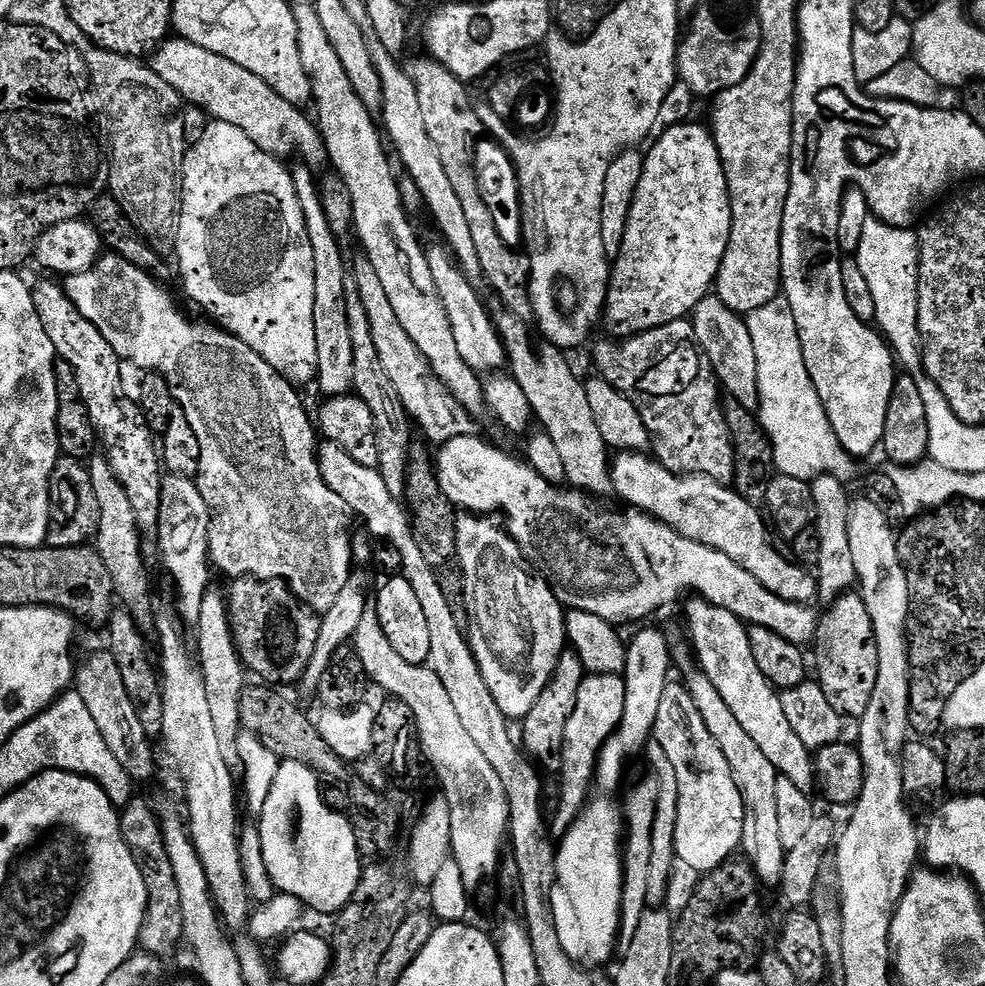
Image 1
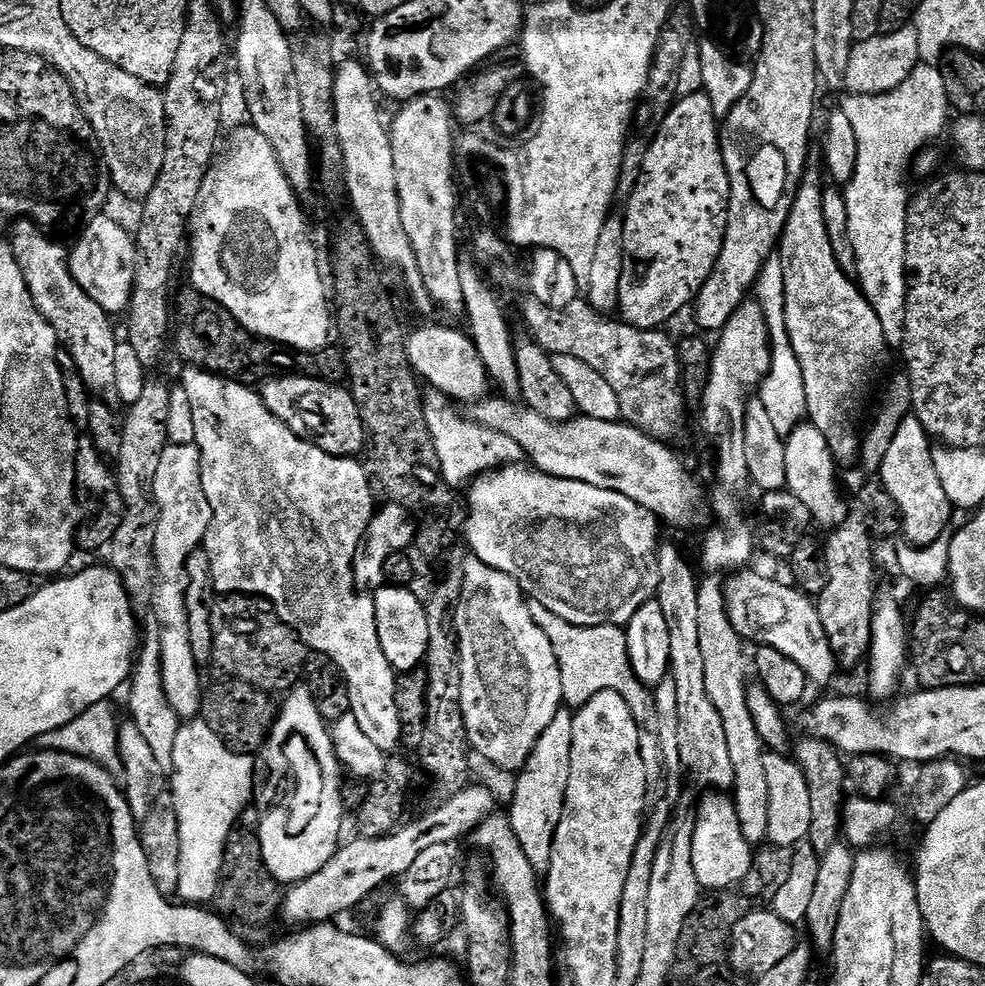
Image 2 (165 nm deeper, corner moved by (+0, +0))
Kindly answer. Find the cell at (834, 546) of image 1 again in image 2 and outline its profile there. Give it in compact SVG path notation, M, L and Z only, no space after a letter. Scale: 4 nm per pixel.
M810 422L798 425L786 438L786 488L794 494L794 498L802 498L806 510L810 510L813 525L818 529L835 530L849 519L848 504L840 493L840 484L836 481L838 461L833 456L826 438L822 438L822 430L818 430Z

